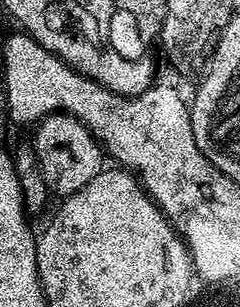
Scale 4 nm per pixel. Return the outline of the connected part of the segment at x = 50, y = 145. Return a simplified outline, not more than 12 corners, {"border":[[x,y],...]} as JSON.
{"border":[[65,112],[45,116],[33,148],[64,198],[104,169],[104,149]]}

